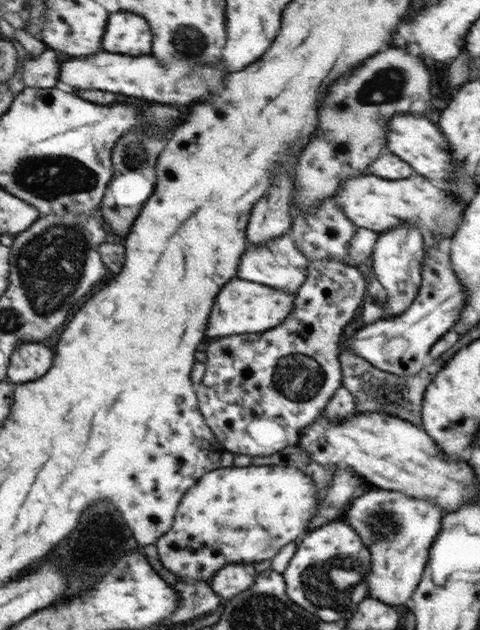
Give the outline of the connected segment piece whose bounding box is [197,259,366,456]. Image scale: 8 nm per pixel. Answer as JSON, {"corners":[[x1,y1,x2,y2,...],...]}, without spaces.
{"corners":[[334,259,309,261,308,278,300,290,295,292,293,313,285,323,262,333,228,336,228,338,221,337,210,345,210,348,207,350,207,354,210,356,208,371,203,379,203,383,198,385,197,392,201,400,201,411,205,413,209,425,214,429,214,432,217,433,222,444,226,445,228,451,238,455,248,456,270,456,270,454,276,454,276,452,282,450,282,448,294,446,294,444,298,442,302,430,312,426,312,424,322,416,323,409,328,404,328,401,332,399,332,396,340,389,340,386,344,384,344,380,342,379,344,370,340,370,340,362,338,362,340,338,342,338,342,330,346,328,346,324,352,320,352,316,354,316,356,310,360,308,360,302,362,302,364,292,366,292,366,282,364,282,362,274,360,274,356,268,348,266,348,263]]}

